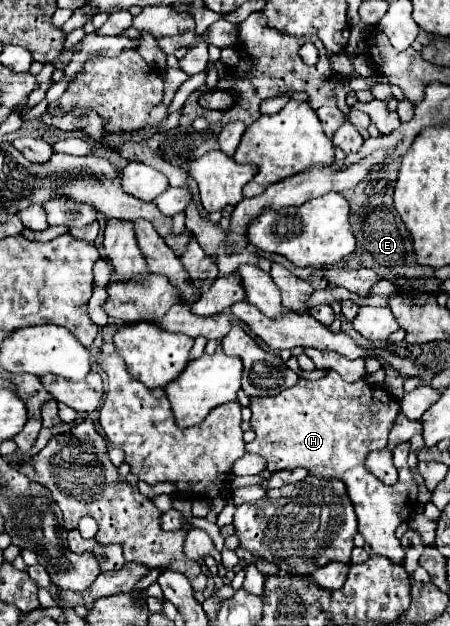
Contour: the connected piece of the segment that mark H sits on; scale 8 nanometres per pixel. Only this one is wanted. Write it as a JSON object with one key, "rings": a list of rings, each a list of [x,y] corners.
{"rings":[[[329,369],[325,377],[315,381],[299,379],[297,385],[275,397],[253,397],[249,409],[253,413],[251,425],[257,433],[257,437],[247,443],[249,453],[263,455],[269,471],[305,467],[315,477],[343,481],[359,519],[359,533],[365,537],[371,553],[389,557],[393,563],[403,563],[405,553],[395,531],[403,521],[411,519],[417,509],[419,491],[409,475],[409,441],[393,449],[395,467],[399,471],[395,485],[375,481],[375,475],[365,469],[367,453],[387,445],[389,431],[401,411],[399,401],[383,387],[373,387],[363,379],[347,383],[337,371]]]}

